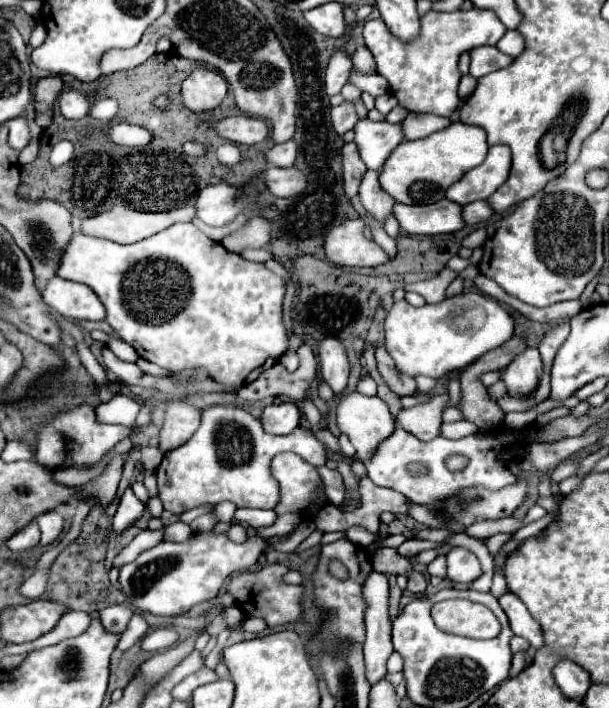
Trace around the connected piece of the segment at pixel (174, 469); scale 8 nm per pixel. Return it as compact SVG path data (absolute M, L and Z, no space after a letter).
M205 408L201 414L201 426L191 436L191 440L163 456L163 462L155 472L159 498L165 510L173 514L183 514L191 508L203 504L219 504L225 500L237 506L271 510L279 502L279 486L269 472L271 458L277 452L299 454L313 466L323 466L327 462L327 448L309 428L299 426L287 436L271 436L263 430L261 422L243 408Z

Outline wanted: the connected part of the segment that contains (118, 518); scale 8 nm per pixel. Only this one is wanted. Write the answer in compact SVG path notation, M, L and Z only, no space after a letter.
M127 488L125 494L121 496L119 508L117 508L117 512L115 512L111 532L113 532L113 534L121 534L121 532L127 530L129 526L133 526L133 524L141 518L143 510L145 510L145 504L133 494L131 488Z

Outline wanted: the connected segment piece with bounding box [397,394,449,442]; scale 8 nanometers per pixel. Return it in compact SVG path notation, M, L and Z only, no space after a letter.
M435 394L427 404L401 410L397 416L397 426L411 432L423 442L437 438L441 434L441 412L447 400L449 394Z

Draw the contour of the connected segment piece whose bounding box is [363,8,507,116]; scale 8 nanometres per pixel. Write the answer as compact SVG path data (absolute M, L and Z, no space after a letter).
M471 8L469 12L435 12L429 10L421 16L421 32L415 40L403 42L393 36L383 18L367 20L363 26L365 46L371 50L377 62L377 72L389 82L391 94L399 100L399 106L409 112L429 112L437 116L451 116L459 106L457 88L461 82L461 72L457 72L457 58L461 52L485 44L497 44L497 40L507 32L503 22L491 14L491 10Z

